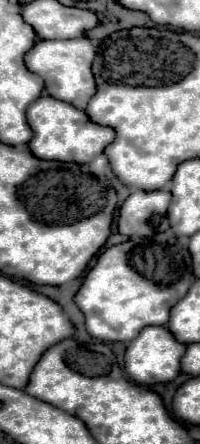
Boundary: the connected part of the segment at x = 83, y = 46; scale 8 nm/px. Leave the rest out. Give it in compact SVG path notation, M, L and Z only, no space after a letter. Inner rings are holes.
M87 37L67 41L37 41L37 45L25 55L25 63L29 71L45 79L45 87L51 97L67 101L77 109L87 109L89 99L95 95L95 77L91 73L95 53L97 47Z

